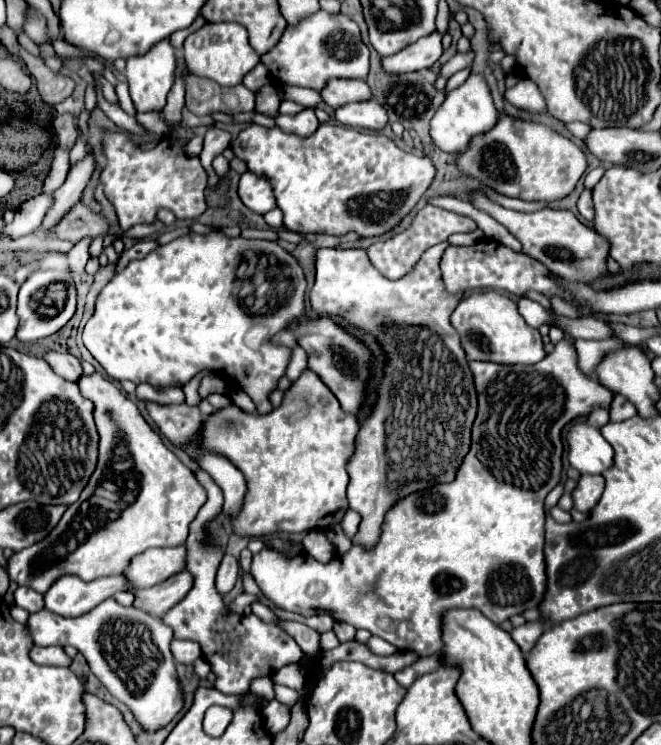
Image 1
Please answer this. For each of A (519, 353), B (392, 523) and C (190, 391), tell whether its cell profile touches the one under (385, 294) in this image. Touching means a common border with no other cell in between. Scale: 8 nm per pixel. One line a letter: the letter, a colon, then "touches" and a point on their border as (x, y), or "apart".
A: touches (456, 331)
B: touches (436, 483)
C: apart

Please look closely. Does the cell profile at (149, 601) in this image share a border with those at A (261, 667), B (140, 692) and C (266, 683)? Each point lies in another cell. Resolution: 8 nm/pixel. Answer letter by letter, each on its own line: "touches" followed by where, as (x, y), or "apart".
A: touches (185, 594)
B: touches (146, 612)
C: apart

